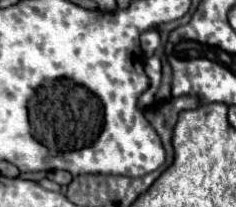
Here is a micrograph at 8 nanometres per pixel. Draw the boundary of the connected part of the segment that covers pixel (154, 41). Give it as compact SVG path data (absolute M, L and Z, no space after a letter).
M149 30L147 33L142 33L140 44L144 55L151 57L151 55L157 51L157 47L160 47L161 45L159 33L156 30Z

